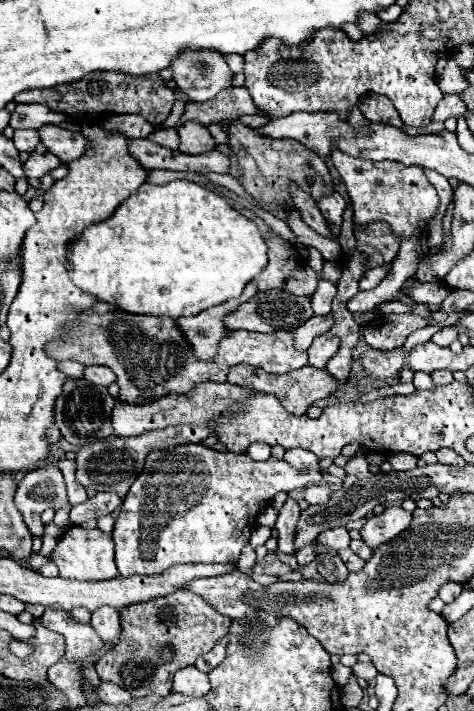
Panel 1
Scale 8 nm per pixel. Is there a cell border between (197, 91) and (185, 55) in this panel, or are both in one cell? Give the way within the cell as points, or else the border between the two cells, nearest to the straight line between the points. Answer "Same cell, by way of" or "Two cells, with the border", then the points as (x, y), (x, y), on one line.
Same cell, by way of (205, 94), (215, 86)

